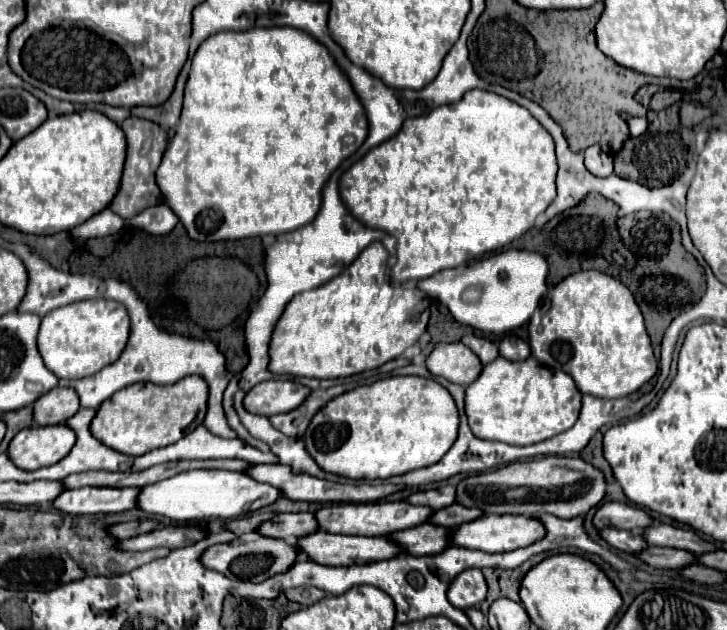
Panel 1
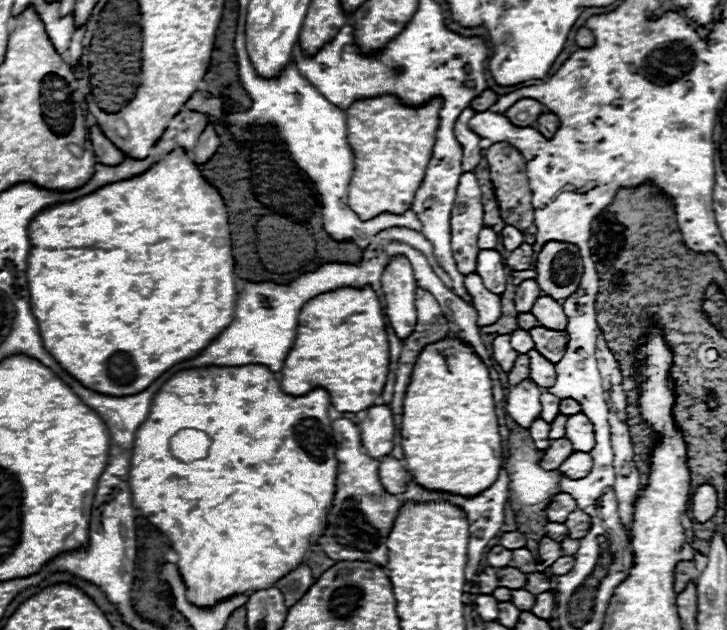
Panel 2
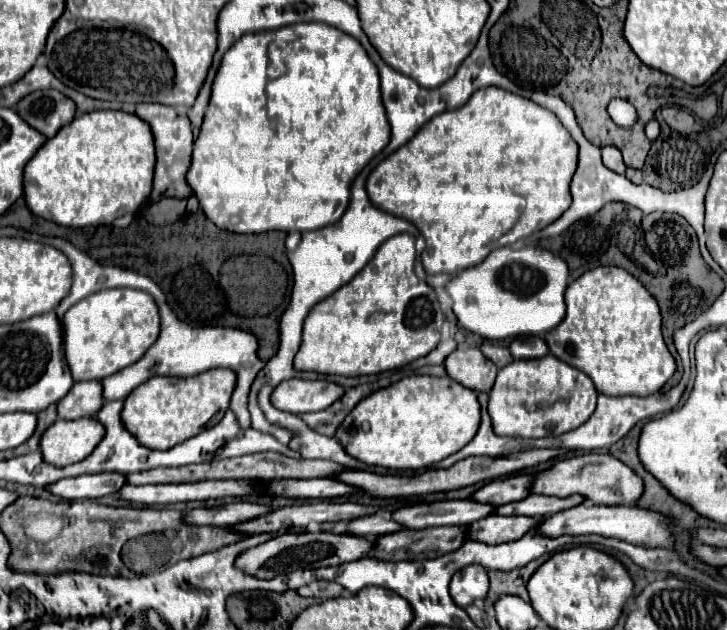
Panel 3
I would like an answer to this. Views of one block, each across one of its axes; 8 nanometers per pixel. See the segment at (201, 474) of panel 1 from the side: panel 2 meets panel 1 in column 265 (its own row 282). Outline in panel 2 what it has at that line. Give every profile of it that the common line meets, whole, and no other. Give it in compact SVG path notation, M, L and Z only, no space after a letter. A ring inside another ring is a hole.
M480 250L476 274L484 280L484 286L494 294L504 294L506 290L506 266L500 260L500 252L496 250Z

